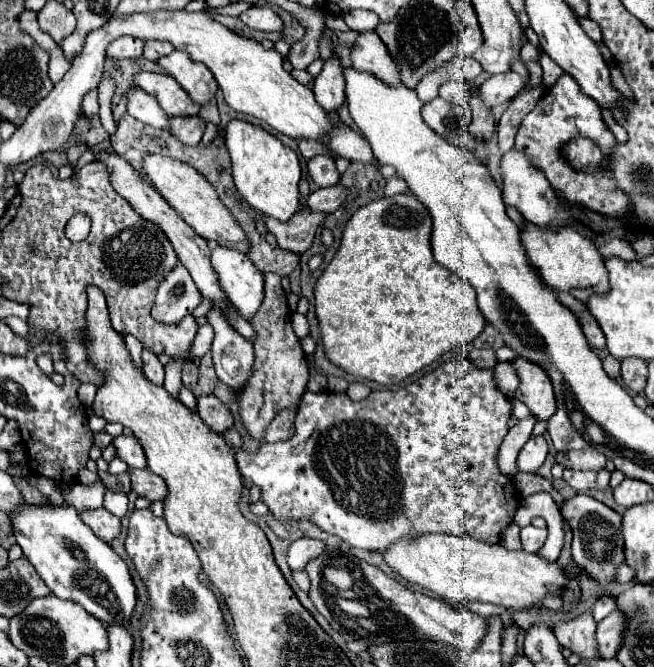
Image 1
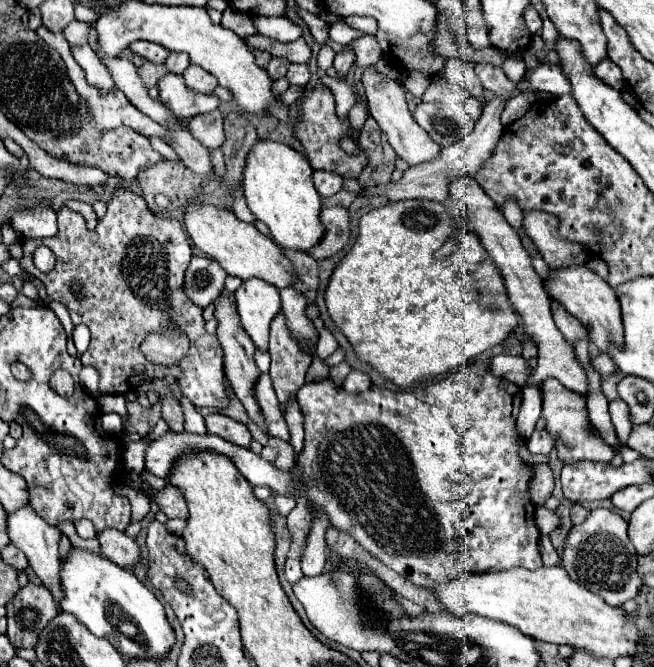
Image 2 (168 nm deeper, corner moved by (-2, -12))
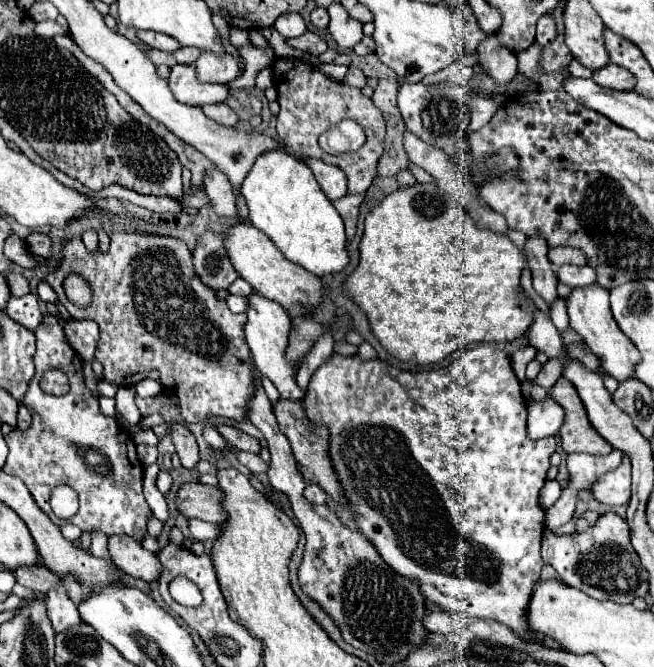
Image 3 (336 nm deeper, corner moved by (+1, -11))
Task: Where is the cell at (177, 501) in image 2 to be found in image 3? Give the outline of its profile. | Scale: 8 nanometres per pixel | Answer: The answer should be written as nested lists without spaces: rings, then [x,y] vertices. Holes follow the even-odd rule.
[[[185,483],[177,491],[177,511],[187,519],[201,519],[209,523],[223,523],[225,515],[221,509],[221,491],[213,485]]]

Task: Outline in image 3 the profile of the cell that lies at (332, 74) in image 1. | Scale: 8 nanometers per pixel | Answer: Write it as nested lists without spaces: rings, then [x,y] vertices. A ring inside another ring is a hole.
[[[341,3],[329,5],[327,11],[329,11],[329,33],[335,39],[339,51],[353,49],[363,39],[363,31],[361,31],[363,25],[353,21],[353,17],[345,11]]]

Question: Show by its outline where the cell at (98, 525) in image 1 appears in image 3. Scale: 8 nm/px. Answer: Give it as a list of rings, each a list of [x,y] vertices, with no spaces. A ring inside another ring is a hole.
[[[112,535],[108,537],[107,549],[113,563],[129,573],[131,577],[145,579],[145,581],[155,581],[159,579],[161,573],[161,563],[159,559],[141,547],[135,539],[129,535]]]

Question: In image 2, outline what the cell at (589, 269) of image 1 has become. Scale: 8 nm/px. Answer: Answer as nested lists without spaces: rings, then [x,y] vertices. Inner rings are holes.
[[[570,266],[562,270],[552,270],[552,278],[544,282],[546,292],[558,300],[568,314],[578,318],[590,332],[590,340],[598,346],[600,352],[608,352],[610,342],[616,346],[622,346],[624,334],[622,334],[622,318],[620,318],[620,302],[614,294],[614,290],[592,270],[586,266]]]

